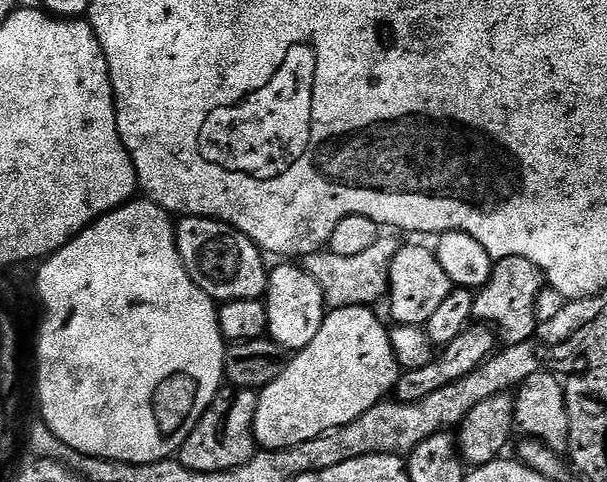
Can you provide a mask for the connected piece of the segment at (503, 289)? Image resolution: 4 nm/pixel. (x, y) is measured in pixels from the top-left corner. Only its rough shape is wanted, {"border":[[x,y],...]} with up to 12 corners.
{"border":[[497,258],[474,293],[473,320],[503,346],[529,341],[543,275]]}

